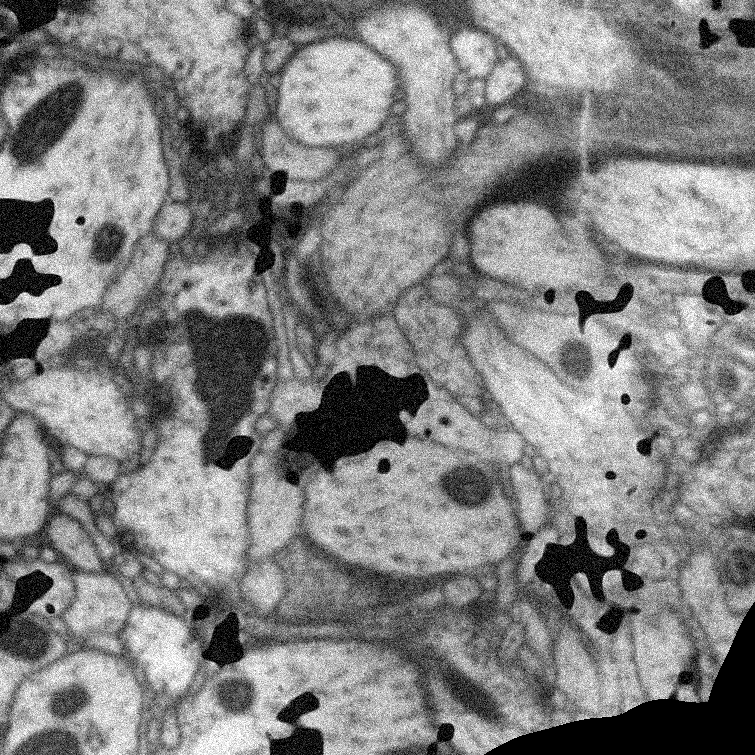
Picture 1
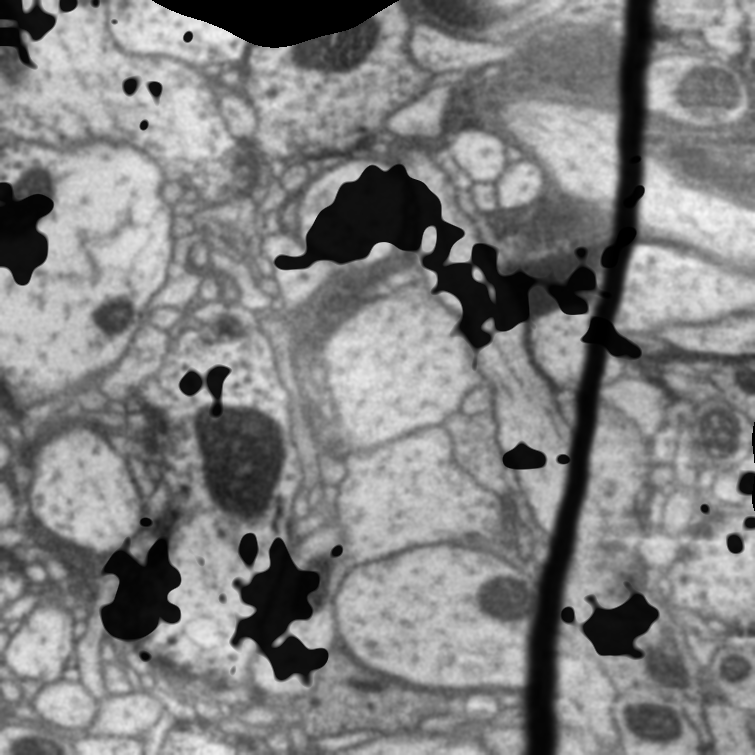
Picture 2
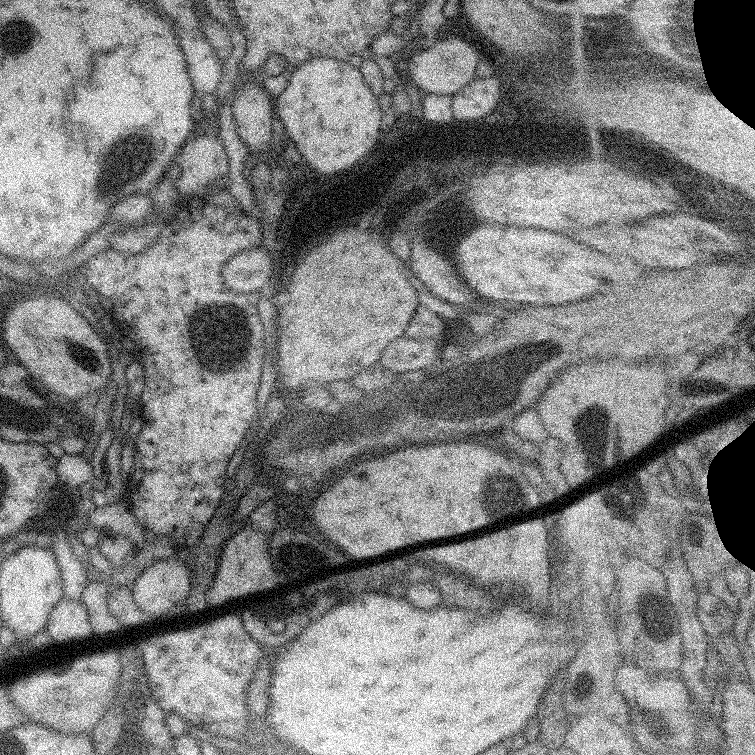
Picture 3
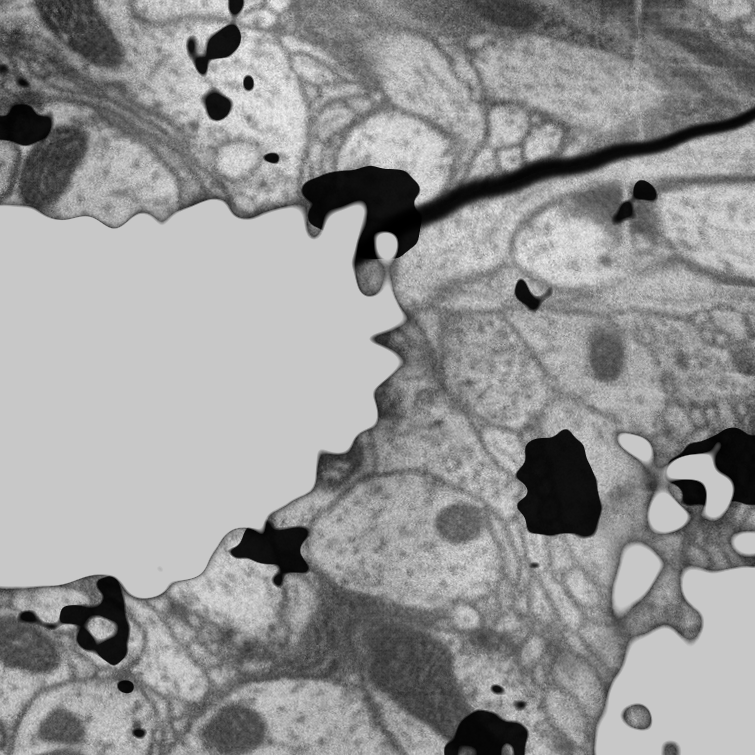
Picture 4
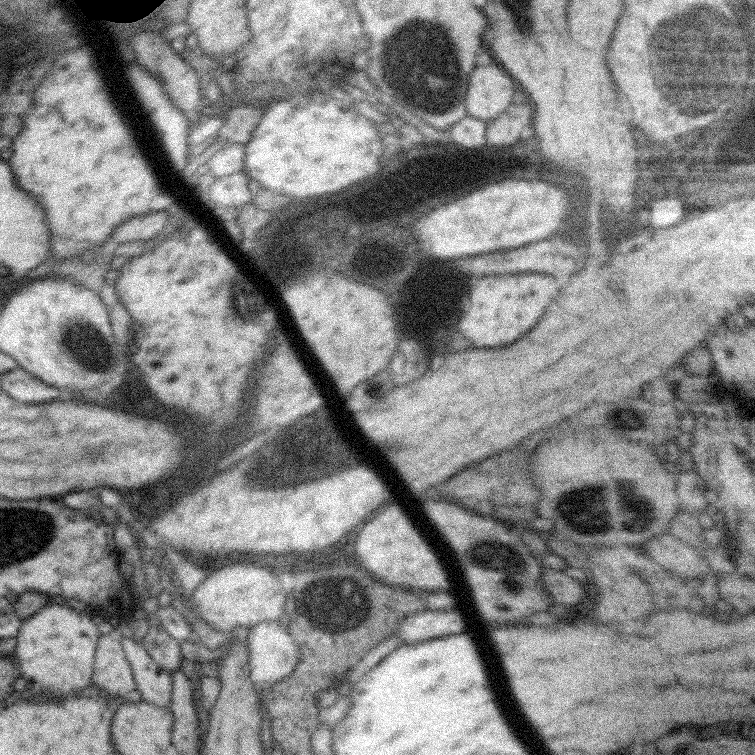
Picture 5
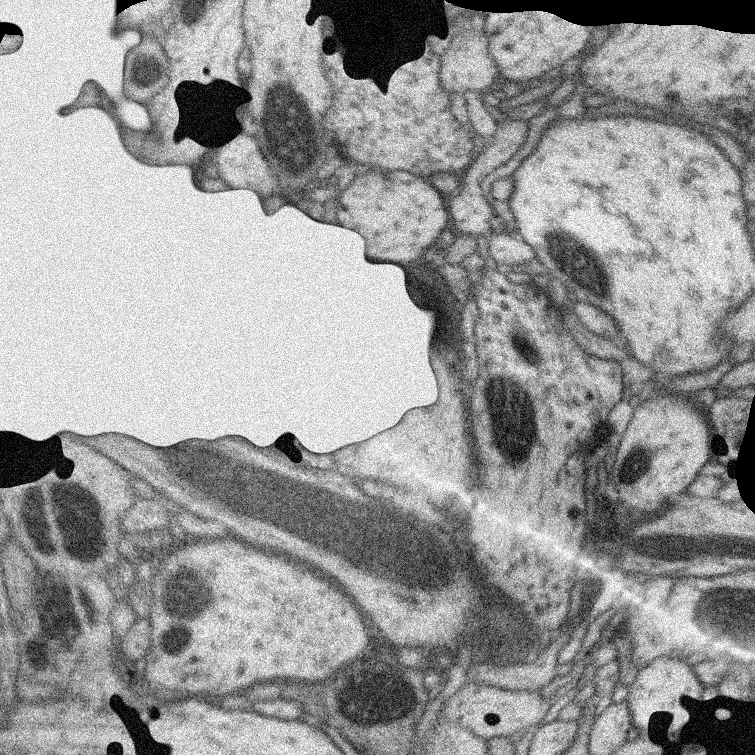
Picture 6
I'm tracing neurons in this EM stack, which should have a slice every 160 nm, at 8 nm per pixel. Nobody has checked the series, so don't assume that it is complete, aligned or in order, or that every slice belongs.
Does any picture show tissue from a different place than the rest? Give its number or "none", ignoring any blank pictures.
none

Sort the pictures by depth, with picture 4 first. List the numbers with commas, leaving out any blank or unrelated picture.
4, 1, 2, 3, 6, 5

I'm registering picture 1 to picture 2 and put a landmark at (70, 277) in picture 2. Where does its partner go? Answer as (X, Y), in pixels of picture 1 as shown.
(84, 188)

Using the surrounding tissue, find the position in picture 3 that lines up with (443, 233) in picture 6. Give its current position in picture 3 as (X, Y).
(278, 135)

